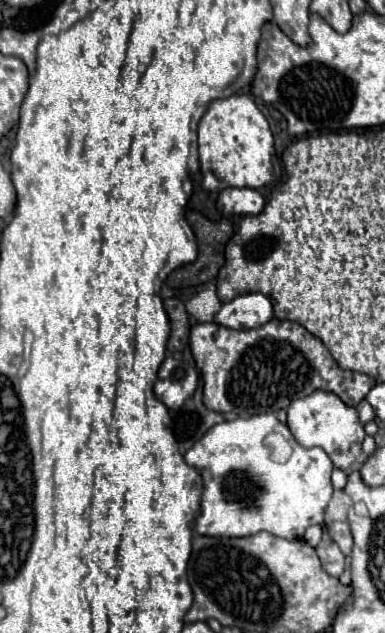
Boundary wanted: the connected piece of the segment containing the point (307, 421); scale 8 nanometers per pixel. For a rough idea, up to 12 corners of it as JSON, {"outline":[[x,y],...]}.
{"outline":[[315,391],[293,401],[287,427],[321,447],[335,469],[361,457],[365,431],[353,407]]}

